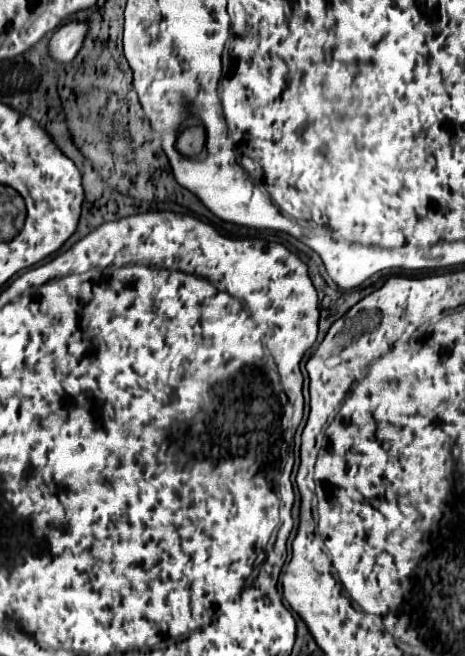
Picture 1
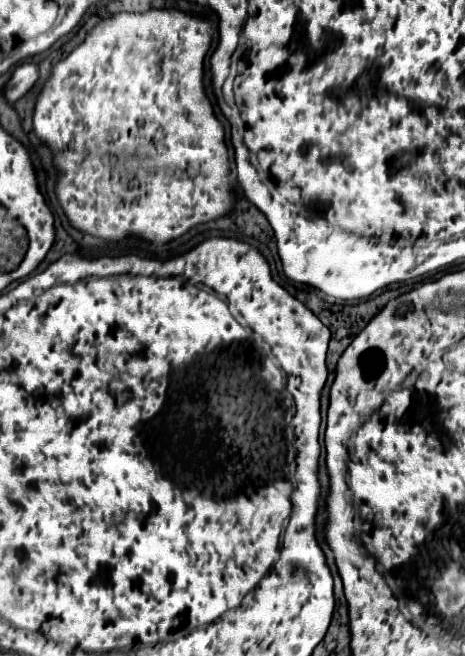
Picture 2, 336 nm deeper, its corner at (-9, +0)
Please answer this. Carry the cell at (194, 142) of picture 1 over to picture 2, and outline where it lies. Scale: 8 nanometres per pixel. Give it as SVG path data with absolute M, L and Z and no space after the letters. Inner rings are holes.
M150 9L146 13L116 13L102 23L98 23L82 45L78 45L64 61L60 61L54 69L50 79L46 81L34 109L34 131L40 139L44 139L52 151L54 161L60 169L60 181L58 181L58 199L68 215L70 223L86 231L90 235L102 237L102 239L123 239L135 236L152 246L163 245L184 235L188 229L192 229L198 223L206 223L212 219L218 219L226 215L232 209L232 191L230 191L230 171L228 171L228 151L224 145L224 133L222 125L214 117L212 103L208 101L202 85L202 67L204 67L204 55L210 47L210 23L192 17L180 11L156 11Z

